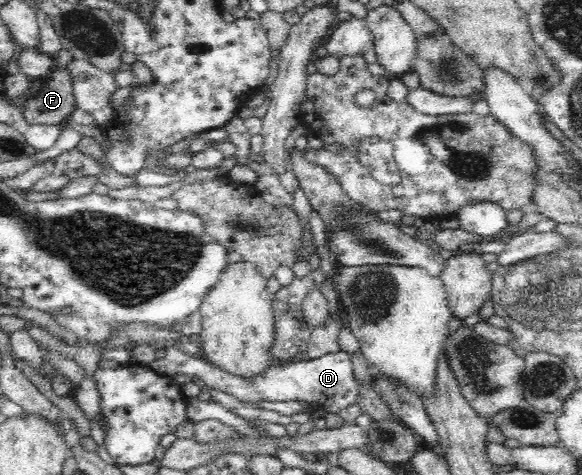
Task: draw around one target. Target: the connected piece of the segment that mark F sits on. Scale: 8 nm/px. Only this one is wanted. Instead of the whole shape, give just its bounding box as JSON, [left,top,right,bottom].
[18,49,78,126]

